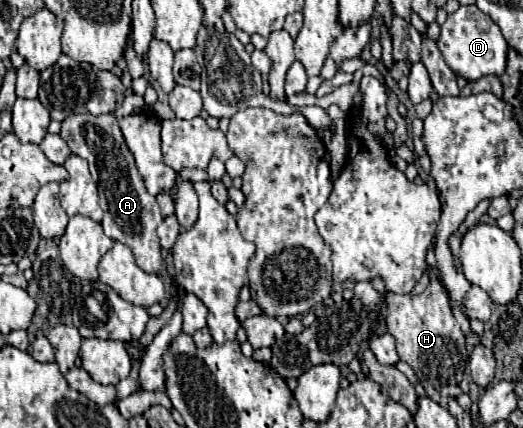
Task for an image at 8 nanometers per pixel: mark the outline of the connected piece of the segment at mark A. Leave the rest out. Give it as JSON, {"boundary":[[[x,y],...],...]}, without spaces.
{"boundary":[[[73,114],[61,122],[59,136],[69,144],[71,152],[89,162],[89,170],[99,188],[103,216],[103,230],[109,238],[127,244],[133,250],[137,266],[145,272],[161,270],[161,246],[157,238],[157,226],[163,220],[155,196],[145,190],[143,178],[135,166],[135,160],[119,130],[119,122],[113,114]]]}

